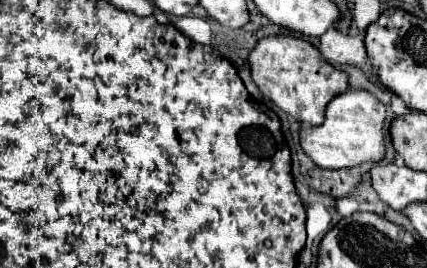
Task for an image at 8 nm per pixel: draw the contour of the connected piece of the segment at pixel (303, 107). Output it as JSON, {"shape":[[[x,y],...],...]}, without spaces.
{"shape":[[[272,35],[258,41],[250,53],[252,79],[272,103],[300,123],[322,125],[326,105],[348,89],[348,75],[322,59],[320,51],[304,39],[292,35]]]}

